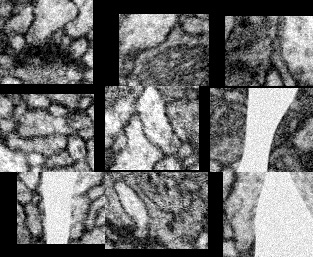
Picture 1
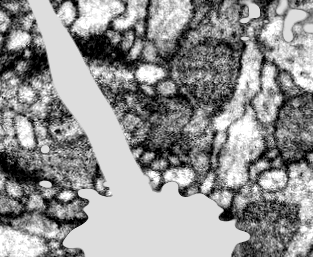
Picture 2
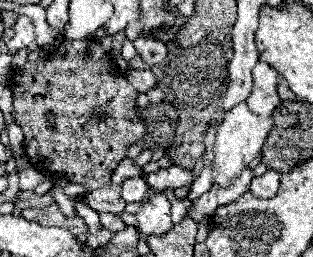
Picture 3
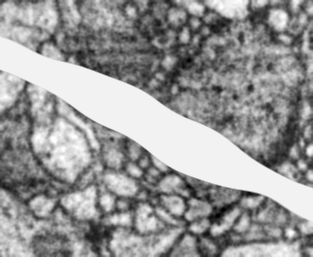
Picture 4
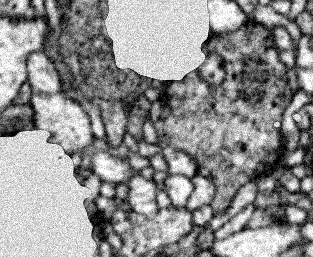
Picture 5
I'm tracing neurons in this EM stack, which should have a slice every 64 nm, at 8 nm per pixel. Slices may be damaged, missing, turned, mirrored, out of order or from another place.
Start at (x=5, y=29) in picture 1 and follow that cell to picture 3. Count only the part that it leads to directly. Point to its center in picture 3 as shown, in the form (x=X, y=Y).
(x=57, y=14)

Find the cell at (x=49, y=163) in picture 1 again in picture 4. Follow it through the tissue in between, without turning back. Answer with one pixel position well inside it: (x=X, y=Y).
(x=208, y=246)

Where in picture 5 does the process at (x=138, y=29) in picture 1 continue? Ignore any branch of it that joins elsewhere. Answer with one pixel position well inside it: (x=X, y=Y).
(x=63, y=127)

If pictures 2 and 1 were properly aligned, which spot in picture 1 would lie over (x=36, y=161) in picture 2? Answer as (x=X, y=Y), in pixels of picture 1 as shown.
(x=147, y=229)

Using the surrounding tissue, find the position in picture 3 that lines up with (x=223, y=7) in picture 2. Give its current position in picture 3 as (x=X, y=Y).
(x=213, y=11)

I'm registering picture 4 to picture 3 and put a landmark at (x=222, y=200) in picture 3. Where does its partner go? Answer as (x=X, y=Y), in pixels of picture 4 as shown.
(x=84, y=216)

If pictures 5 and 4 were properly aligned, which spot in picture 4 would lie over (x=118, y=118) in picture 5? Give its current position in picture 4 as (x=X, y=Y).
(x=112, y=136)

